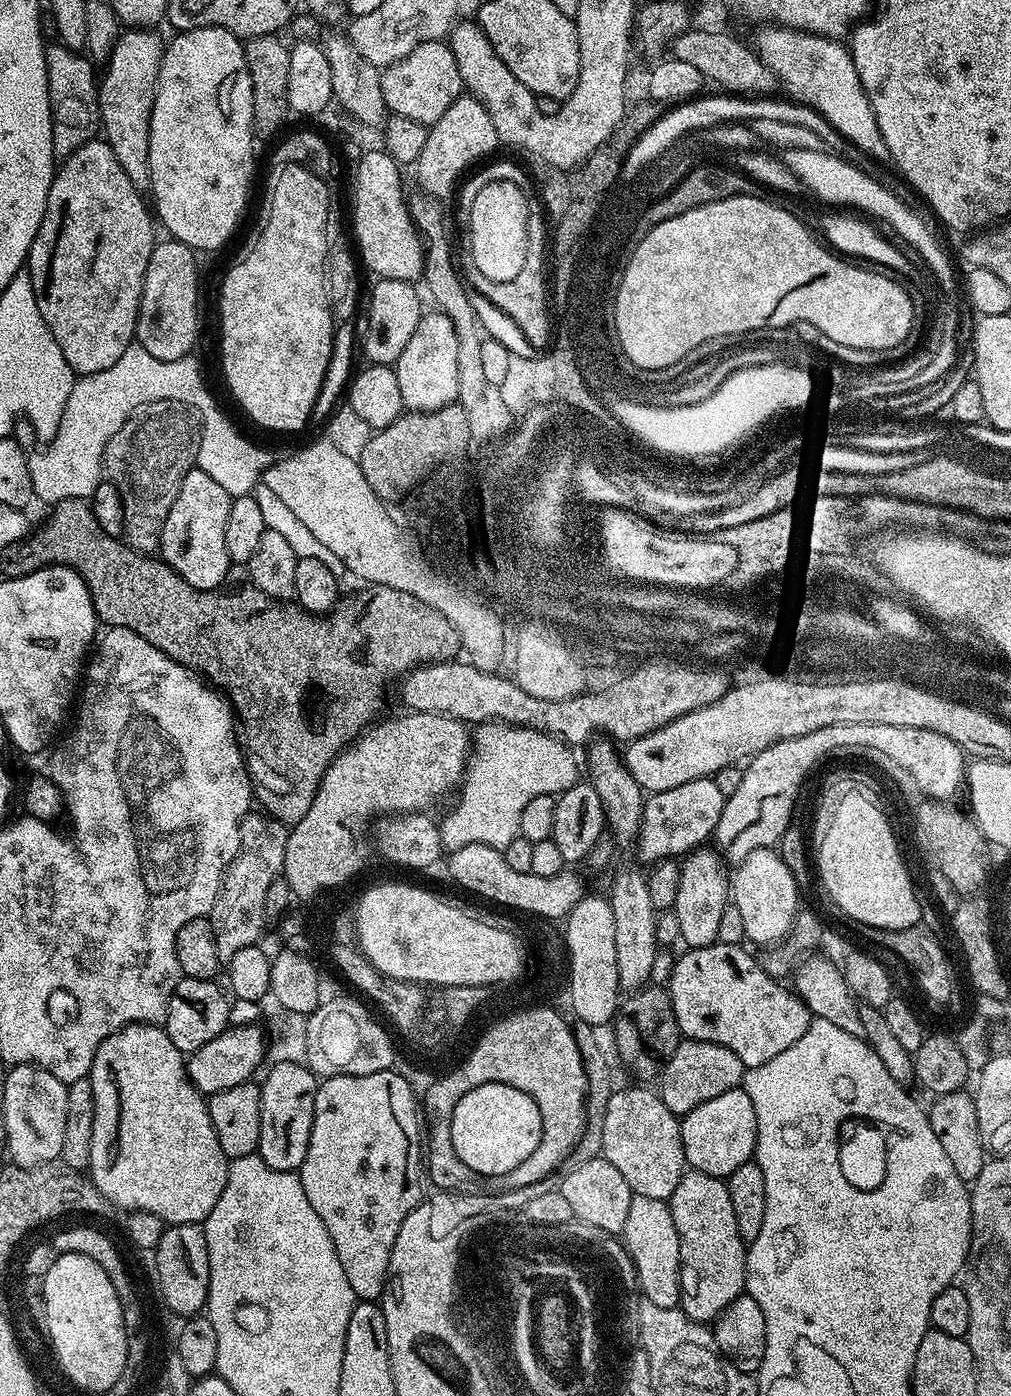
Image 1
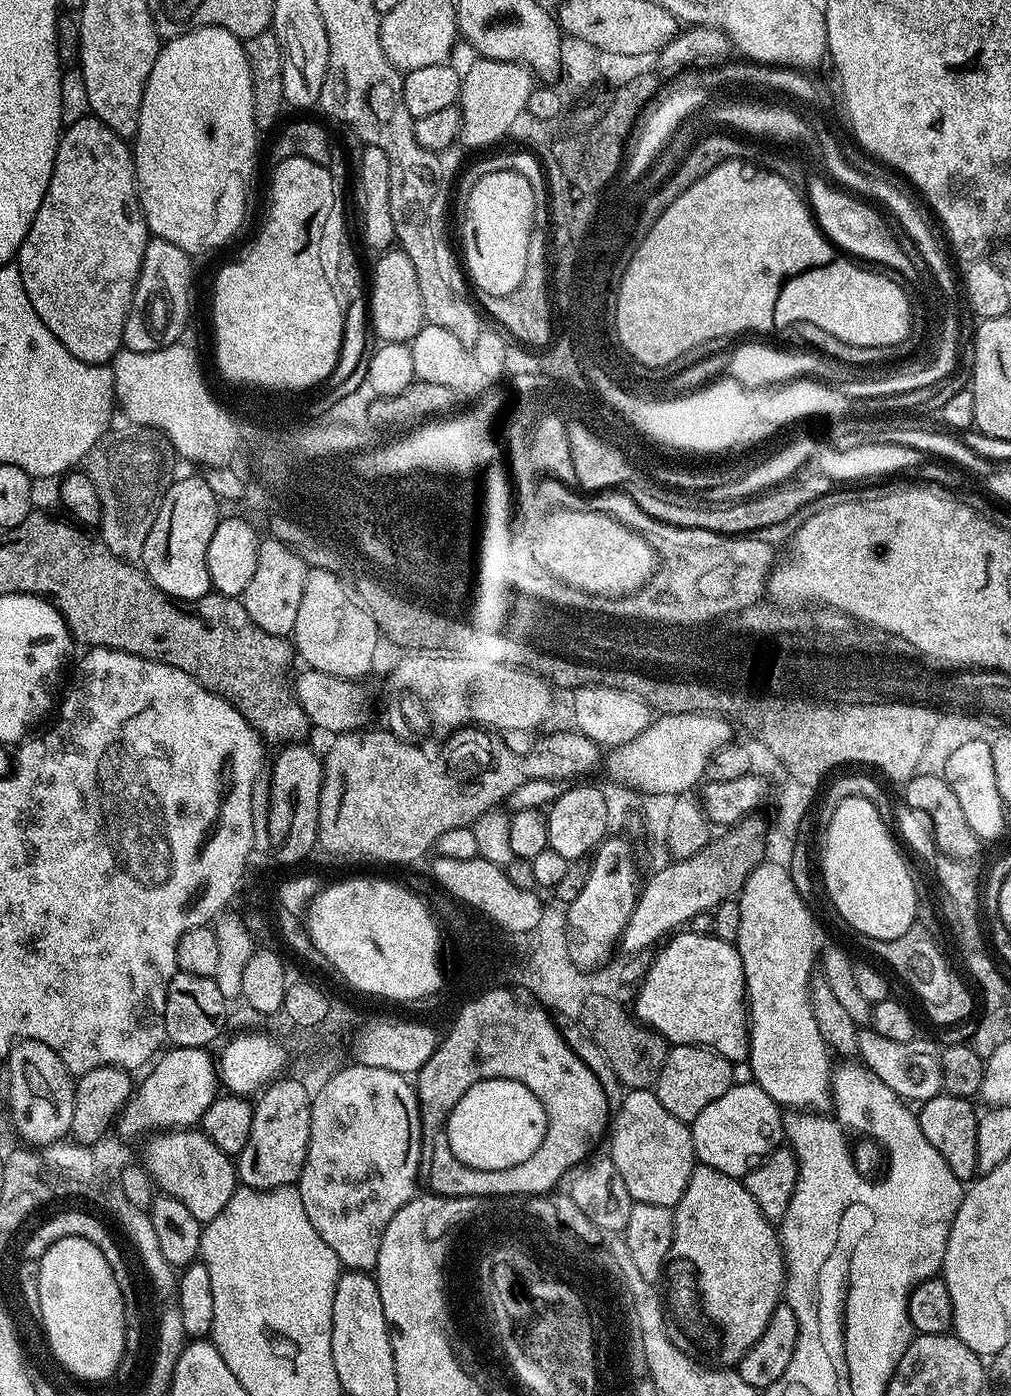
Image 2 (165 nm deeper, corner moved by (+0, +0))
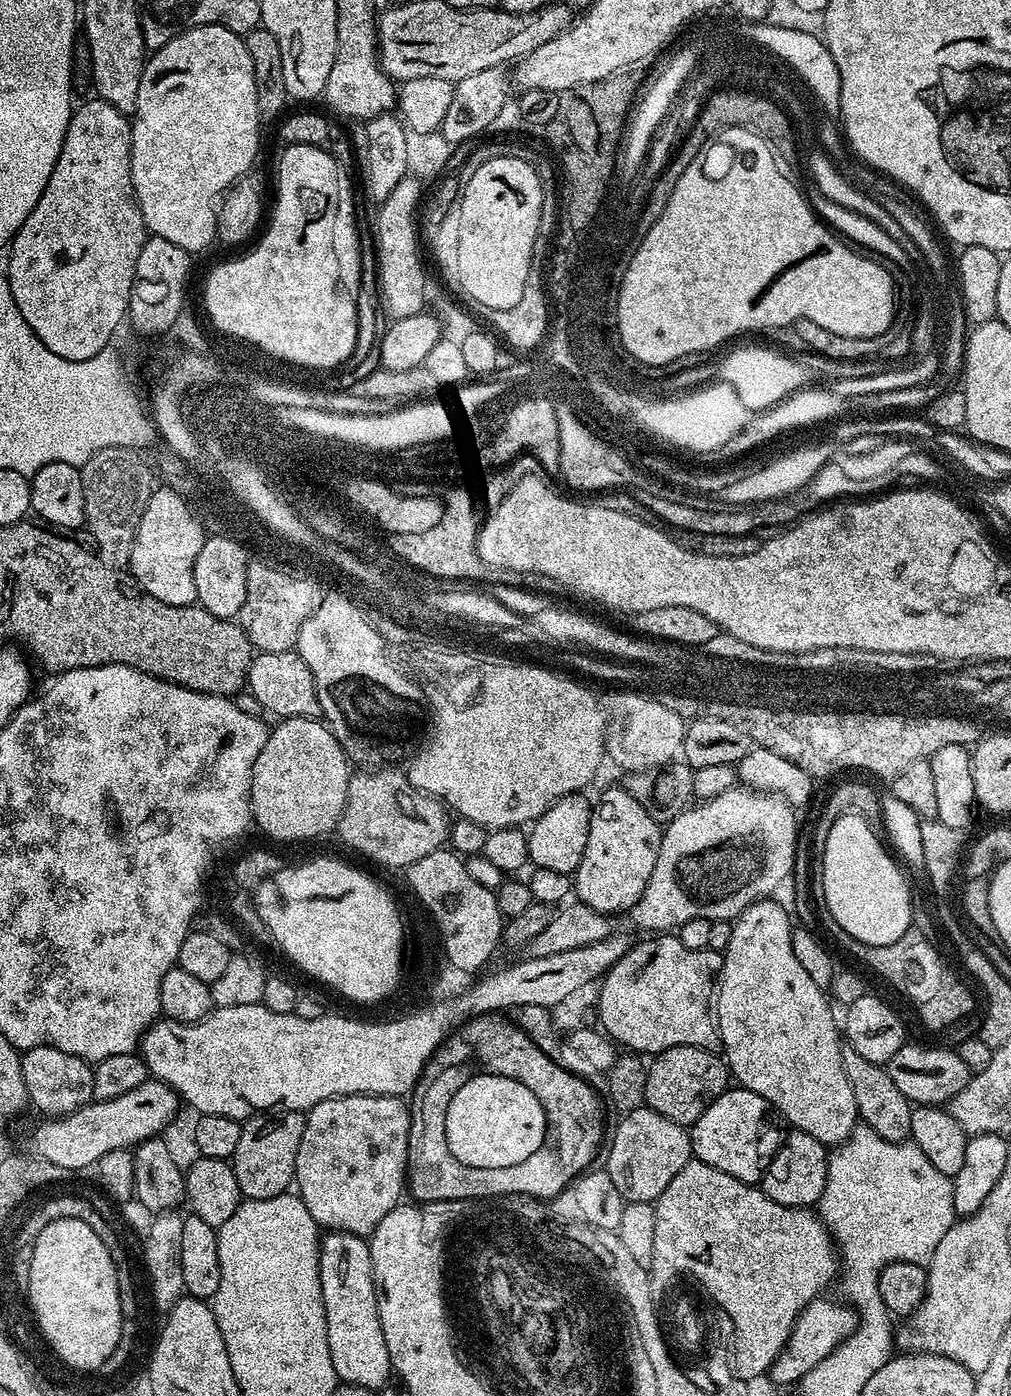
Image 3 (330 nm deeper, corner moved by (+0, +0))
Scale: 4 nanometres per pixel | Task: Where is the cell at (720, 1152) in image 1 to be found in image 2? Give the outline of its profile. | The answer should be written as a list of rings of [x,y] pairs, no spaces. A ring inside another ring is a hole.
[[[754,1082],[733,1083],[732,1088],[722,1094],[722,1098],[714,1098],[714,1102],[710,1102],[710,1106],[706,1106],[706,1110],[702,1110],[702,1114],[698,1114],[698,1118],[691,1121],[692,1145],[697,1161],[727,1176],[743,1178],[746,1173],[760,1165],[775,1148],[781,1147],[785,1139],[785,1117],[780,1116],[780,1112],[782,1113],[781,1105],[774,1103],[770,1094],[766,1094],[766,1090],[762,1090]]]

